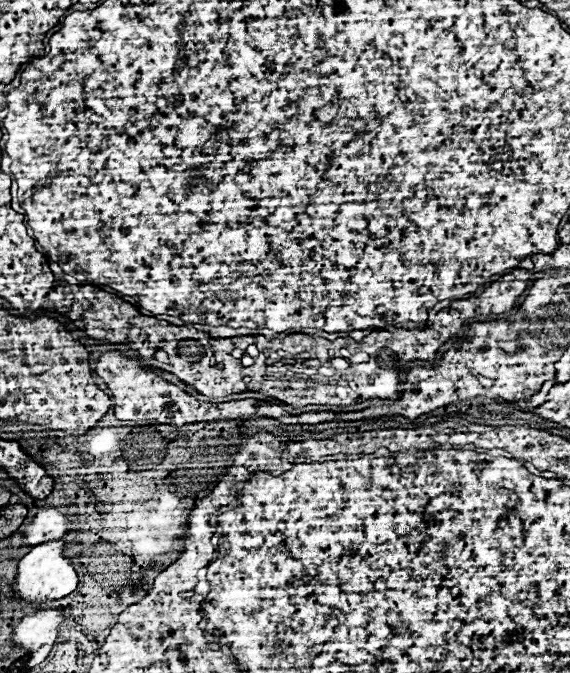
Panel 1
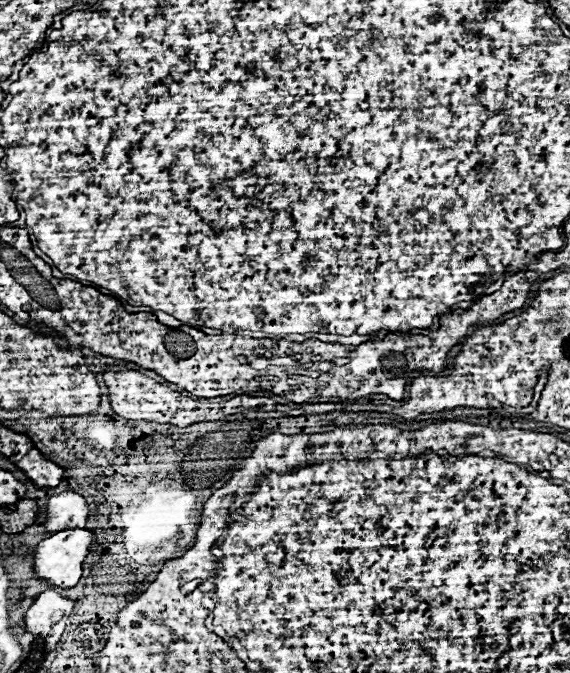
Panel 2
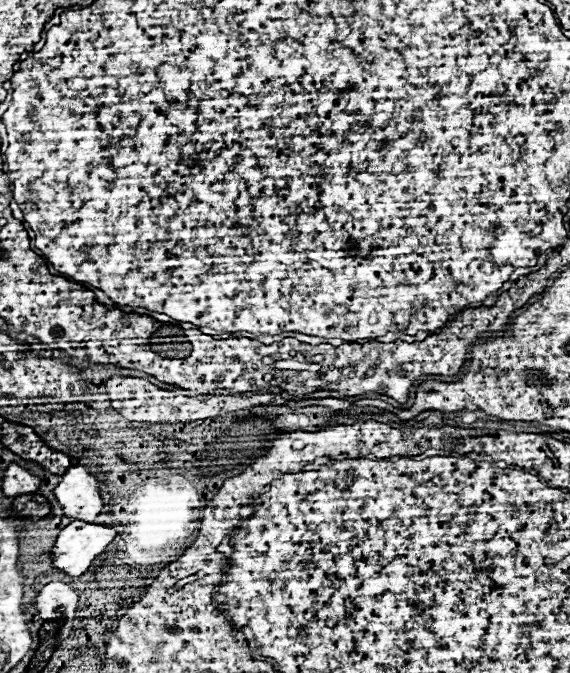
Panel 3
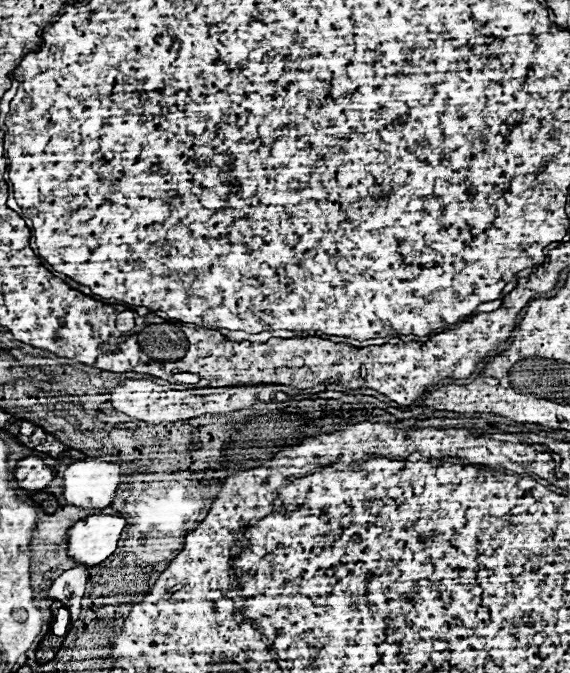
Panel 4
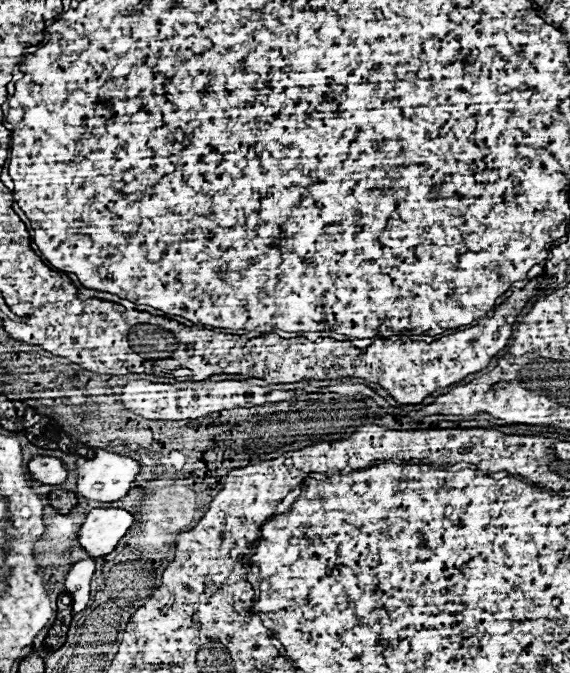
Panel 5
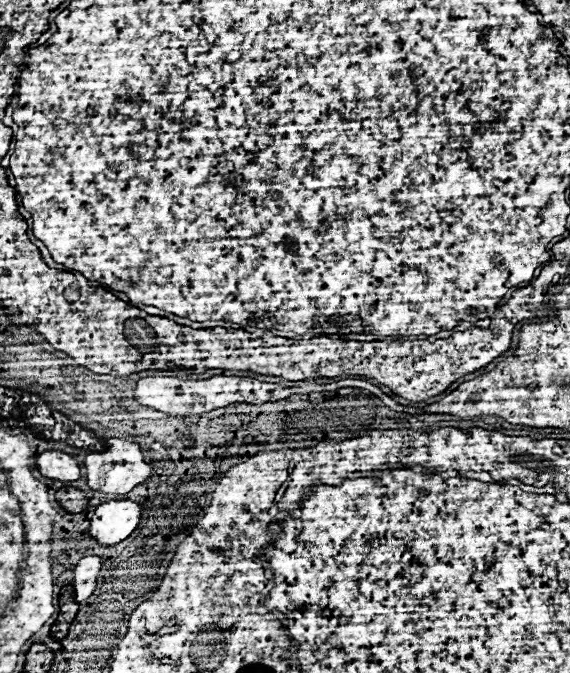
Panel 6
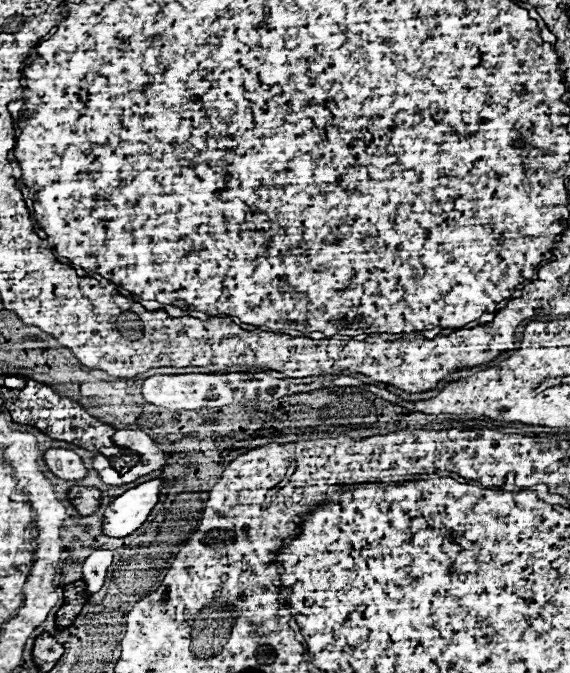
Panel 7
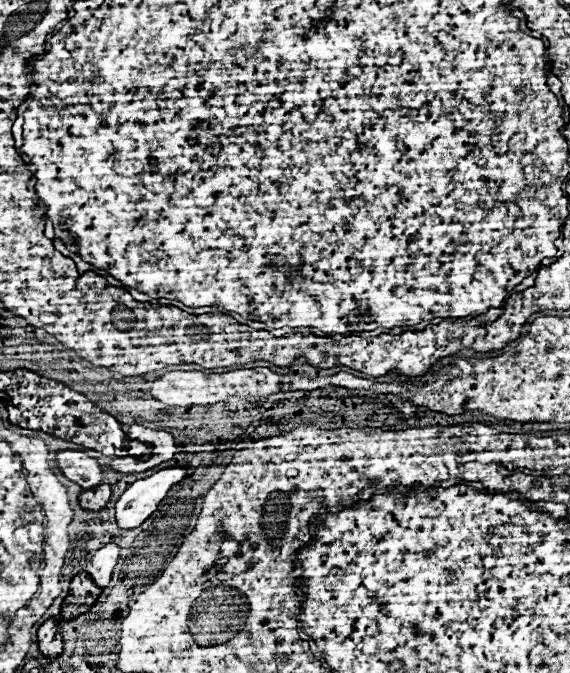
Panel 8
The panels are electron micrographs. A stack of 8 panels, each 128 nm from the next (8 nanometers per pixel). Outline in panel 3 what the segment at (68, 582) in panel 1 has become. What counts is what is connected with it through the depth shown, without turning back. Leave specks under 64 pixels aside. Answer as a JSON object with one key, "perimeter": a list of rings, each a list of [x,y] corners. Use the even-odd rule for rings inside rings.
{"perimeter":[[[74,520],[60,530],[58,540],[50,550],[52,564],[56,570],[68,574],[70,578],[78,578],[88,570],[92,560],[104,552],[114,536],[116,530],[112,526]]]}

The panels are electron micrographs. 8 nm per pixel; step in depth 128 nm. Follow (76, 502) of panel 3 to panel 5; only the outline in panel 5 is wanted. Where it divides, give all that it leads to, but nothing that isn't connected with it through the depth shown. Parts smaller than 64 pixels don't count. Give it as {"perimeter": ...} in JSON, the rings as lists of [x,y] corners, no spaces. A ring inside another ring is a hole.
{"perimeter":[[[98,448],[94,458],[76,460],[76,496],[96,502],[120,500],[128,494],[138,472],[140,466],[136,460]]]}

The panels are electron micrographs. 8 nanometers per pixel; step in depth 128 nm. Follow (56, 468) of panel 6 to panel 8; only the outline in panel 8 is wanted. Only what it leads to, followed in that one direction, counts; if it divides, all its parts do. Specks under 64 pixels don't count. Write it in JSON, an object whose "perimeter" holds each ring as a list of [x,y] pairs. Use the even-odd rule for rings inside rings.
{"perimeter":[[[60,450],[54,462],[56,462],[56,468],[60,468],[66,478],[80,484],[84,490],[100,484],[102,466],[94,458],[88,458],[84,452]]]}

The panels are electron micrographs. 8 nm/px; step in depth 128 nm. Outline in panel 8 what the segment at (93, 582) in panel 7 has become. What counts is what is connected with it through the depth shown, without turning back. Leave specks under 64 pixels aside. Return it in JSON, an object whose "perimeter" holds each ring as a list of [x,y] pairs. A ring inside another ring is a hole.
{"perimeter":[[[116,544],[102,546],[94,558],[90,560],[88,574],[94,578],[94,584],[100,588],[106,588],[110,584],[110,574],[116,566],[116,560],[120,558],[120,548]]]}

